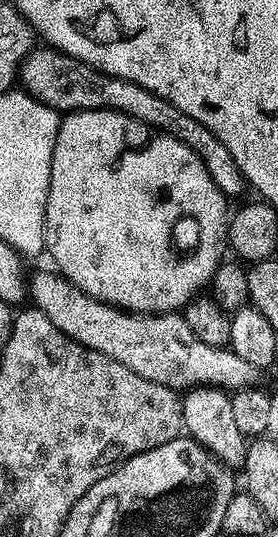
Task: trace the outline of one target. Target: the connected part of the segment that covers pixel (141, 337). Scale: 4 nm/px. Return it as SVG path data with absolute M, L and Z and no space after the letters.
M49 271L29 273L29 299L33 307L52 318L52 326L64 330L64 334L80 342L80 346L116 358L116 362L128 366L132 374L140 374L140 378L148 378L148 382L160 382L160 386L175 390L203 386L223 390L255 387L254 379L260 376L259 369L244 362L244 358L231 352L229 347L207 346L195 340L192 330L188 330L185 315L178 312L128 312L89 296L61 272Z

